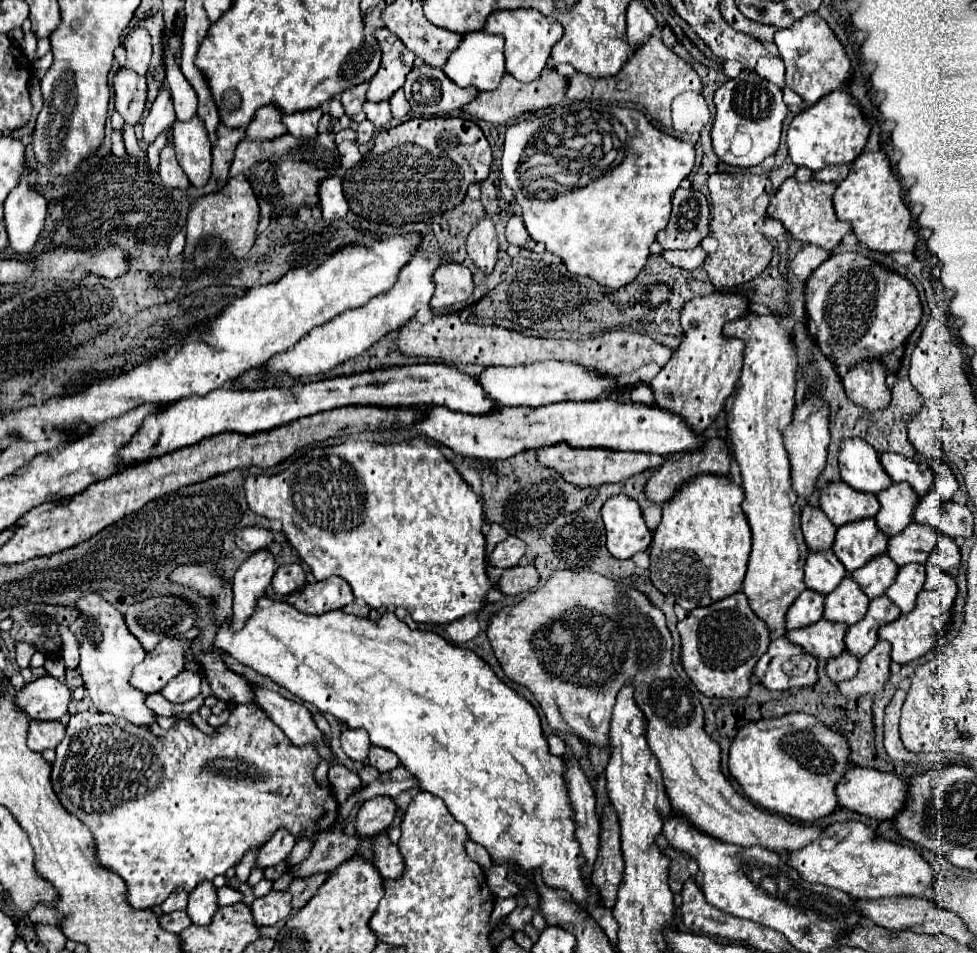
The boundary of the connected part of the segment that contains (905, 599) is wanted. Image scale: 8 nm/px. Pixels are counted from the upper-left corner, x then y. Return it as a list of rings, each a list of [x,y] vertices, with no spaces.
[[[909,563],[899,569],[893,585],[887,587],[885,595],[891,601],[895,601],[901,613],[909,613],[915,607],[915,599],[917,593],[923,589],[923,583],[925,583],[925,565]]]

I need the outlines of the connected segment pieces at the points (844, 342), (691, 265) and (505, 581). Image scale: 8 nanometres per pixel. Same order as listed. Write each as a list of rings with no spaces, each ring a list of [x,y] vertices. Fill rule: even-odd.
[[[837,253],[821,263],[807,279],[805,299],[817,325],[817,341],[827,341],[837,365],[847,367],[895,351],[923,315],[915,285],[861,253]]]
[[[699,245],[699,247],[689,249],[689,251],[663,251],[663,257],[673,267],[679,267],[679,269],[685,269],[685,271],[693,271],[693,269],[703,265],[707,253]]]
[[[515,565],[515,567],[509,567],[503,571],[503,575],[497,583],[497,589],[503,595],[523,595],[523,593],[533,591],[537,587],[537,583],[539,583],[539,577],[537,577],[535,567]]]

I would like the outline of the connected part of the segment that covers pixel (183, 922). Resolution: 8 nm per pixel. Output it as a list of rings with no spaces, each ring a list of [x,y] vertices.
[[[175,911],[175,913],[167,913],[167,915],[163,913],[163,915],[159,915],[159,925],[169,933],[179,935],[183,929],[187,929],[191,925],[191,919],[187,917],[185,911]]]

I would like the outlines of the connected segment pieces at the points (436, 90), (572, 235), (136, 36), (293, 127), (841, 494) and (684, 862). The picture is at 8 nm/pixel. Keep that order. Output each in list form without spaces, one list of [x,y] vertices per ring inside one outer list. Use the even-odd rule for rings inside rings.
[[[429,65],[415,67],[407,73],[403,91],[417,117],[437,117],[461,109],[479,93],[475,87],[457,87],[441,69]]]
[[[575,101],[555,107],[549,117],[543,117],[543,125],[547,125],[547,133],[543,133],[543,139],[539,141],[539,145],[543,145],[539,151],[543,153],[547,151],[545,139],[551,137],[551,133],[559,137],[561,145],[569,145],[577,135],[585,137],[589,133],[599,133],[601,153],[599,161],[583,161],[579,155],[567,155],[567,171],[561,179],[561,169],[557,165],[543,165],[543,169],[531,169],[531,165],[527,165],[527,173],[537,177],[543,189],[553,189],[555,181],[555,189],[563,189],[565,193],[547,201],[515,195],[529,235],[535,241],[545,243],[547,251],[559,255],[569,273],[587,275],[611,289],[633,283],[649,257],[649,245],[655,241],[655,235],[667,227],[671,195],[695,165],[693,145],[655,129],[649,119],[633,107],[611,107],[595,101]],[[569,161],[583,161],[583,165],[569,165]],[[573,189],[575,193],[569,193]]]
[[[143,27],[131,29],[127,33],[123,45],[127,49],[127,67],[137,71],[139,75],[145,75],[149,61],[151,61],[151,37],[149,37],[147,29],[143,29]]]
[[[315,107],[315,109],[283,115],[283,123],[289,129],[289,133],[295,137],[315,137],[321,115],[323,115],[323,109]]]
[[[833,481],[819,495],[819,507],[825,511],[829,521],[839,527],[851,521],[875,517],[879,501],[871,493],[863,493],[845,485],[845,481]]]
[[[657,835],[657,845],[659,849],[663,849],[663,853],[671,859],[671,867],[669,867],[669,887],[673,893],[679,893],[683,883],[689,879],[689,877],[695,877],[697,875],[697,863],[695,859],[691,859],[687,853],[681,853],[677,849],[673,849],[669,845],[669,841],[665,839],[665,835]]]

